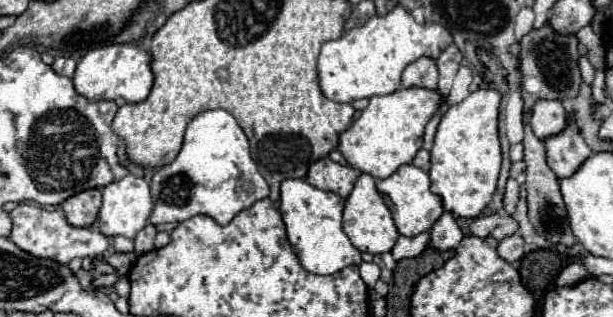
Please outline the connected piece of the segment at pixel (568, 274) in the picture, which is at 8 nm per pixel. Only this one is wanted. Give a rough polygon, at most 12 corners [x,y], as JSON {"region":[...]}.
{"region":[[574,262],[560,272],[556,286],[574,286],[588,270]]}

